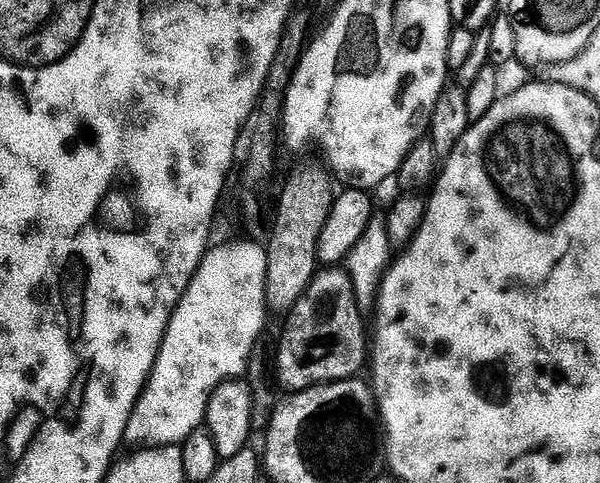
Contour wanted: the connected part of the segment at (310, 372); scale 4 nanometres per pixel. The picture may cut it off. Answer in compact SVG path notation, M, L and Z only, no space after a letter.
M326 267L314 274L304 295L290 308L285 318L286 330L278 345L278 381L286 391L312 389L315 385L328 385L331 381L349 381L363 372L368 361L368 325L362 322L363 310L356 303L349 276L342 267Z

